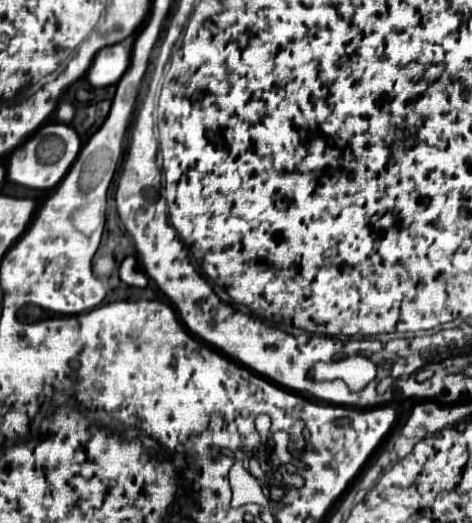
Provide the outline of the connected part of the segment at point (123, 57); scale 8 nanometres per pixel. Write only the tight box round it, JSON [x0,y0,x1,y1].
[86,35,134,87]

